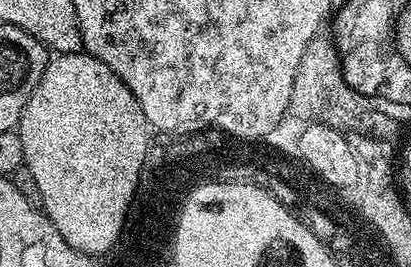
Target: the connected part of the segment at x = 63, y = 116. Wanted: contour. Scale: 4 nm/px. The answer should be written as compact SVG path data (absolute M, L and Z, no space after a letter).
M85 53L55 54L47 62L40 81L36 81L36 89L32 89L32 97L28 97L28 105L24 105L24 113L20 117L16 130L22 146L23 164L36 180L41 210L50 211L50 214L54 216L54 222L61 227L63 235L66 235L75 247L86 251L100 251L104 247L109 247L114 235L117 235L123 207L126 207L127 199L134 188L135 175L138 174L138 167L142 161L143 144L146 144L142 113L138 110L136 97L132 97L132 89L128 89L128 85L124 85L124 81L120 81L120 77L116 77L116 73L112 73L112 69L108 69L108 65L104 65L96 57Z

